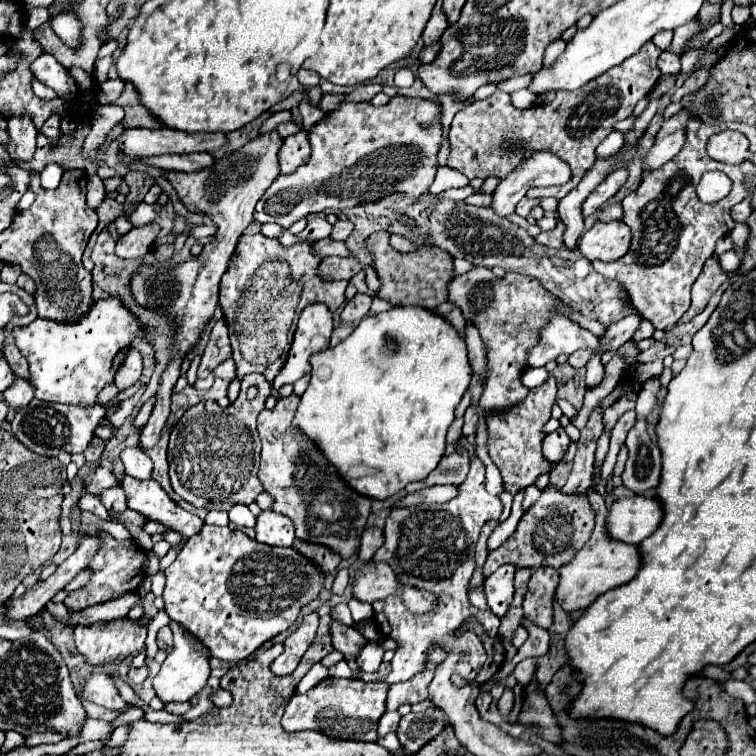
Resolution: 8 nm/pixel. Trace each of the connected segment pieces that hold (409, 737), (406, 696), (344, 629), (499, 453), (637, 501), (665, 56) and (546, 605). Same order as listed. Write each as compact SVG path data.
M427 708L421 718L415 718L415 714L409 714L409 718L401 718L397 736L405 748L407 754L415 754L421 746L431 742L435 734L439 734L445 728L445 712L441 708Z
M427 666L423 674L417 674L407 682L391 684L387 694L387 710L397 710L403 704L415 704L425 700L429 682L431 682L431 666Z
M335 620L331 624L331 636L333 636L333 648L343 652L343 656L351 656L351 658L355 658L359 654L359 650L369 642L361 632L357 632L349 626L343 626Z
M549 376L543 386L531 390L531 394L523 400L523 406L515 406L511 414L495 414L487 418L489 428L489 456L495 466L501 470L503 486L507 492L515 494L517 490L531 486L541 474L549 474L553 462L543 456L543 428L551 418L551 408L557 404L557 388L559 382Z
M631 496L615 500L609 508L607 530L615 540L641 544L661 526L663 512L663 504L657 496Z
M669 50L661 52L661 56L659 56L659 70L661 70L661 74L677 74L679 68L681 68L679 54L669 52Z
M541 566L533 570L523 600L525 620L545 630L553 624L553 600L555 600L557 584L559 584L559 570L551 566Z

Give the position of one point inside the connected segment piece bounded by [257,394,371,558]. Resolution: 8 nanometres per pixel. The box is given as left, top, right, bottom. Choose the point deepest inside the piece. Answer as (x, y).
(306, 487)

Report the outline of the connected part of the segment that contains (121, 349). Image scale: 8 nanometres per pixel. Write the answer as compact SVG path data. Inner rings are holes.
M109 296L93 300L89 312L75 322L37 318L27 326L13 328L13 338L29 362L29 384L35 388L35 398L89 408L97 406L101 390L115 382L115 374L131 350L131 342L135 338L149 342L151 332L119 296Z

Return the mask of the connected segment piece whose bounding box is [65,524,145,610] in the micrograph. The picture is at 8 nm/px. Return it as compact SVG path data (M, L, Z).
M79 524L77 546L79 546L81 542L81 536L85 534L101 536L101 550L97 552L97 556L95 556L95 558L91 560L91 564L87 566L89 570L93 570L93 576L91 576L91 580L87 582L87 586L81 588L81 590L77 590L77 592L71 592L71 594L65 598L65 604L67 604L71 610L81 610L81 608L87 608L87 606L93 606L93 604L101 604L101 602L107 602L107 600L115 600L115 598L119 598L119 596L125 594L125 592L133 592L133 590L137 590L137 586L141 584L141 580L143 580L143 576L145 576L145 570L143 570L145 550L137 543L119 543L111 534L107 534L107 532L99 530L99 528L89 528L89 526Z

